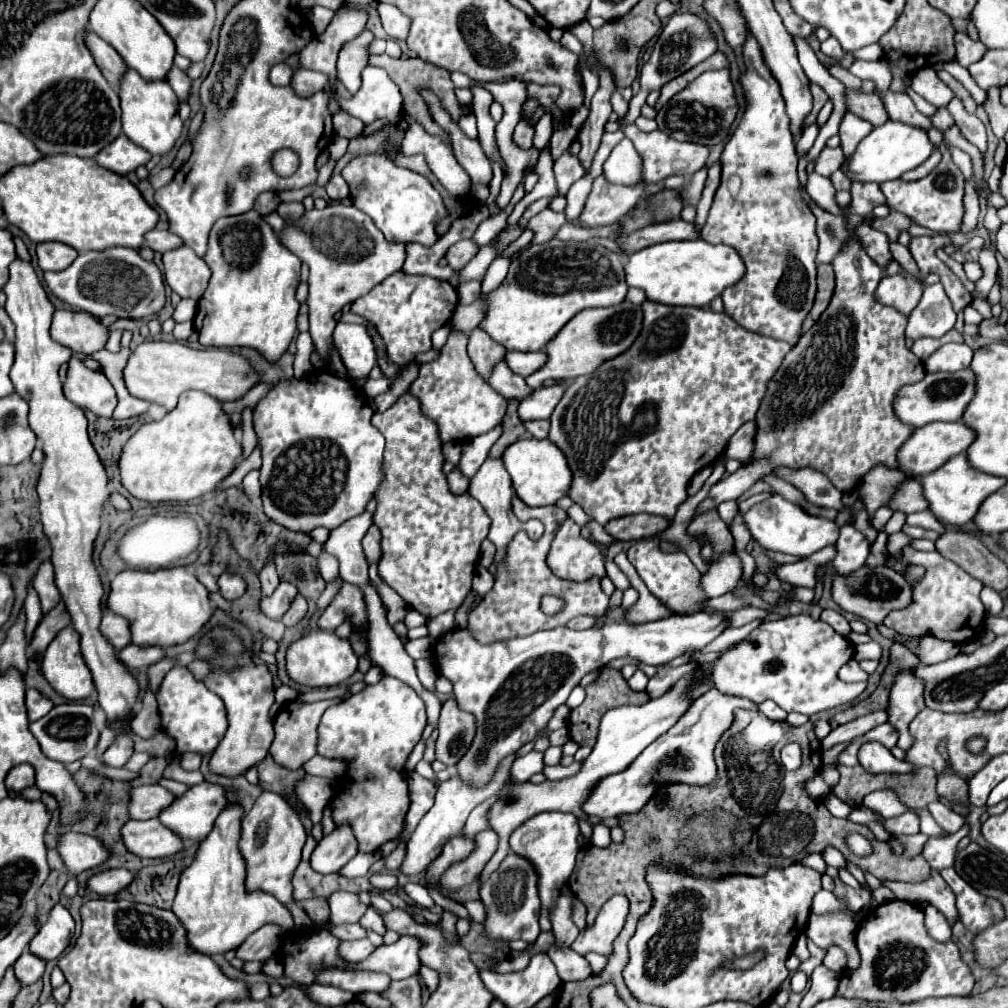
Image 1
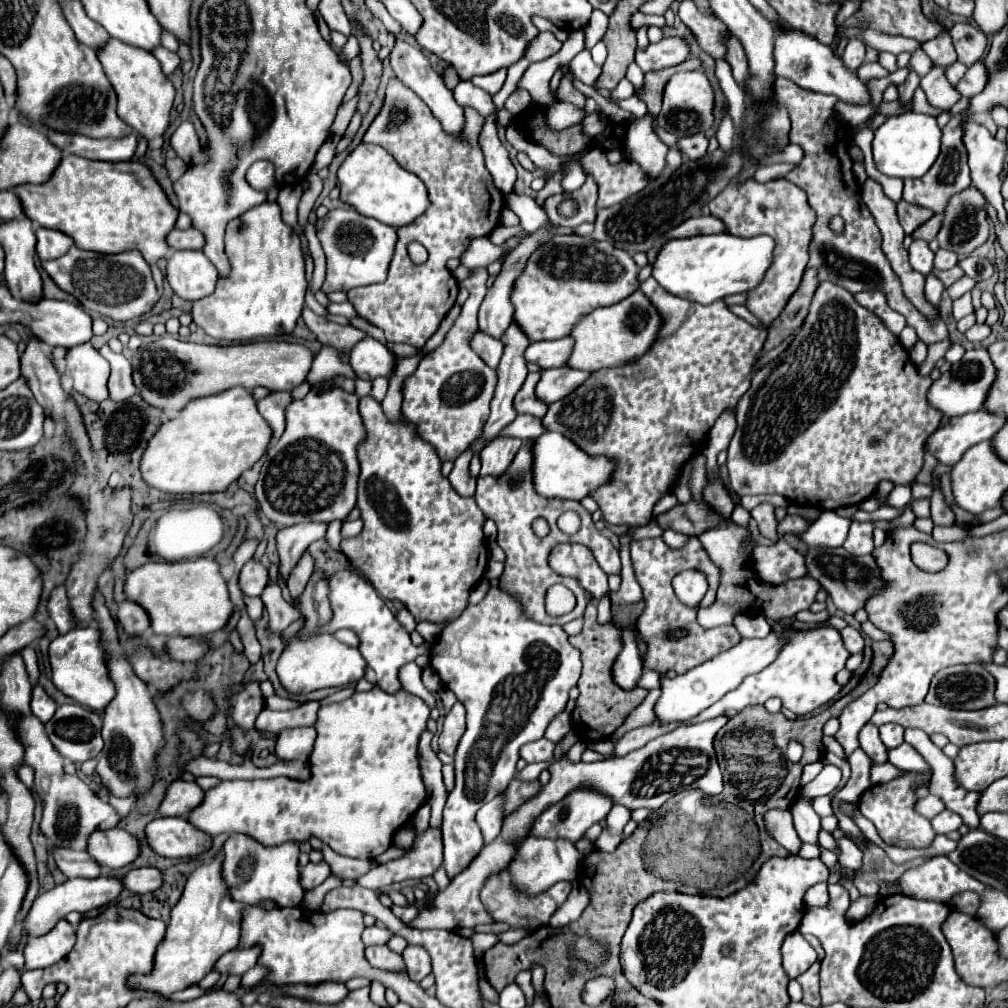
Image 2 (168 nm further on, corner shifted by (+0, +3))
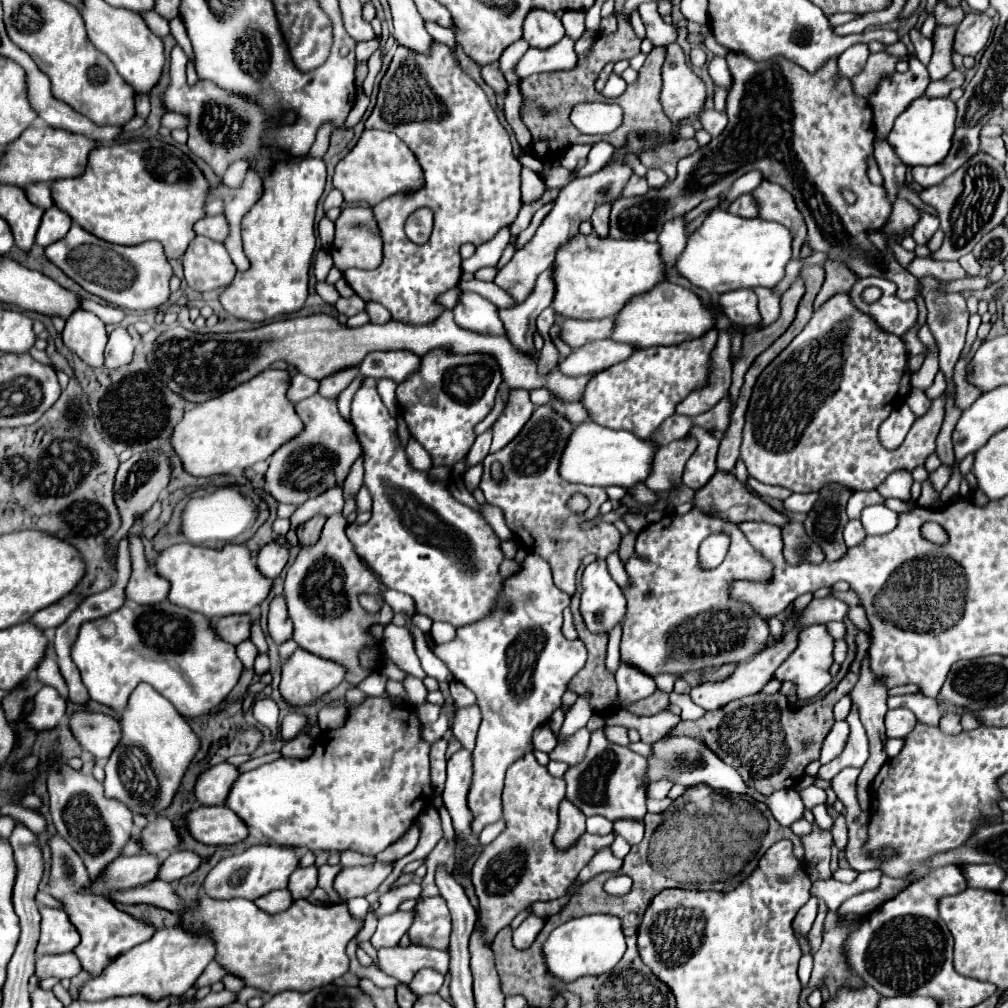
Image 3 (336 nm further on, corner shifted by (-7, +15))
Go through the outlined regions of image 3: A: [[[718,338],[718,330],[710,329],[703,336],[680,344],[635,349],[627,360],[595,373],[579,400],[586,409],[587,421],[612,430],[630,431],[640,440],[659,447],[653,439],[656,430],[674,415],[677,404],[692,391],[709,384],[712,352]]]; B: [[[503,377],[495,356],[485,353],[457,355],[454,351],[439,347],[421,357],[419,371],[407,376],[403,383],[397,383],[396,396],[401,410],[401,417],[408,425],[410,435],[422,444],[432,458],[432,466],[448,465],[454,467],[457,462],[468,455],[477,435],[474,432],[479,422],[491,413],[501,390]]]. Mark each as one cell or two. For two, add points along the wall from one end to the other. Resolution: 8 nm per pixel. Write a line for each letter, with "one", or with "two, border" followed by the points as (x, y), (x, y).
A: one
B: one

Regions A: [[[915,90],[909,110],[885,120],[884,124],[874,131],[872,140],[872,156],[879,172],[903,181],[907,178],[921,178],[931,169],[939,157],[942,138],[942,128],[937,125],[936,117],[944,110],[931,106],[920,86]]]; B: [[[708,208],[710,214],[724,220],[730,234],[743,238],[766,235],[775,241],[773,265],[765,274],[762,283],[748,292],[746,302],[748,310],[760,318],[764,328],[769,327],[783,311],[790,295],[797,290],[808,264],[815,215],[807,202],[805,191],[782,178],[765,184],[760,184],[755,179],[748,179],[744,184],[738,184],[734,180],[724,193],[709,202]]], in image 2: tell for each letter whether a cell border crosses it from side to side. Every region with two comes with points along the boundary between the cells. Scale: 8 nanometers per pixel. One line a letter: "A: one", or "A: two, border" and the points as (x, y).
A: two, border (909, 109), (922, 113), (935, 117)
B: one

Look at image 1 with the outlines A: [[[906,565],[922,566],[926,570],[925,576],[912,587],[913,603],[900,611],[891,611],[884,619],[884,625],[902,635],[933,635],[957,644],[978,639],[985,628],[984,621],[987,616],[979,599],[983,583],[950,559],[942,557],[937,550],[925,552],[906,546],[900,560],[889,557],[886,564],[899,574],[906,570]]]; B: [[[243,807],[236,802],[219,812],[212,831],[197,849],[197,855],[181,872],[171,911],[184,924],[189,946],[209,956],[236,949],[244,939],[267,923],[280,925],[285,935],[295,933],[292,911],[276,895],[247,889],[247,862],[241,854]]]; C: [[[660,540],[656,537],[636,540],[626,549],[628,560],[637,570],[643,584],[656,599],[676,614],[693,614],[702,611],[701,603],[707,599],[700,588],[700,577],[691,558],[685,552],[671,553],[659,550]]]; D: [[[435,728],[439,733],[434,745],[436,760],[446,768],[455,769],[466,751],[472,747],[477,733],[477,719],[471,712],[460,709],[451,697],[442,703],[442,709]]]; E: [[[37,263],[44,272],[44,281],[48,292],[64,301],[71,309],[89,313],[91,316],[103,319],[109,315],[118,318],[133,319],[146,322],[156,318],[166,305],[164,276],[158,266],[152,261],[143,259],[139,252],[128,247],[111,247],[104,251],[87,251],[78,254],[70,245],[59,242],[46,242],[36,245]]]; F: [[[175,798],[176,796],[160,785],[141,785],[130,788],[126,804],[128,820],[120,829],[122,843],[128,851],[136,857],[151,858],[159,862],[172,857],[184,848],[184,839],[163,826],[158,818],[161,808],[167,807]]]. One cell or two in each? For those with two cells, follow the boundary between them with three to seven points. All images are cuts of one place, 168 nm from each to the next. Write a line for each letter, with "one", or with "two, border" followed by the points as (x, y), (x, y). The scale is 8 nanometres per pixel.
A: one
B: one
C: one
D: one
E: two, border (78, 254), (62, 270), (44, 272)
F: two, border (157, 818), (142, 819), (128, 819)

